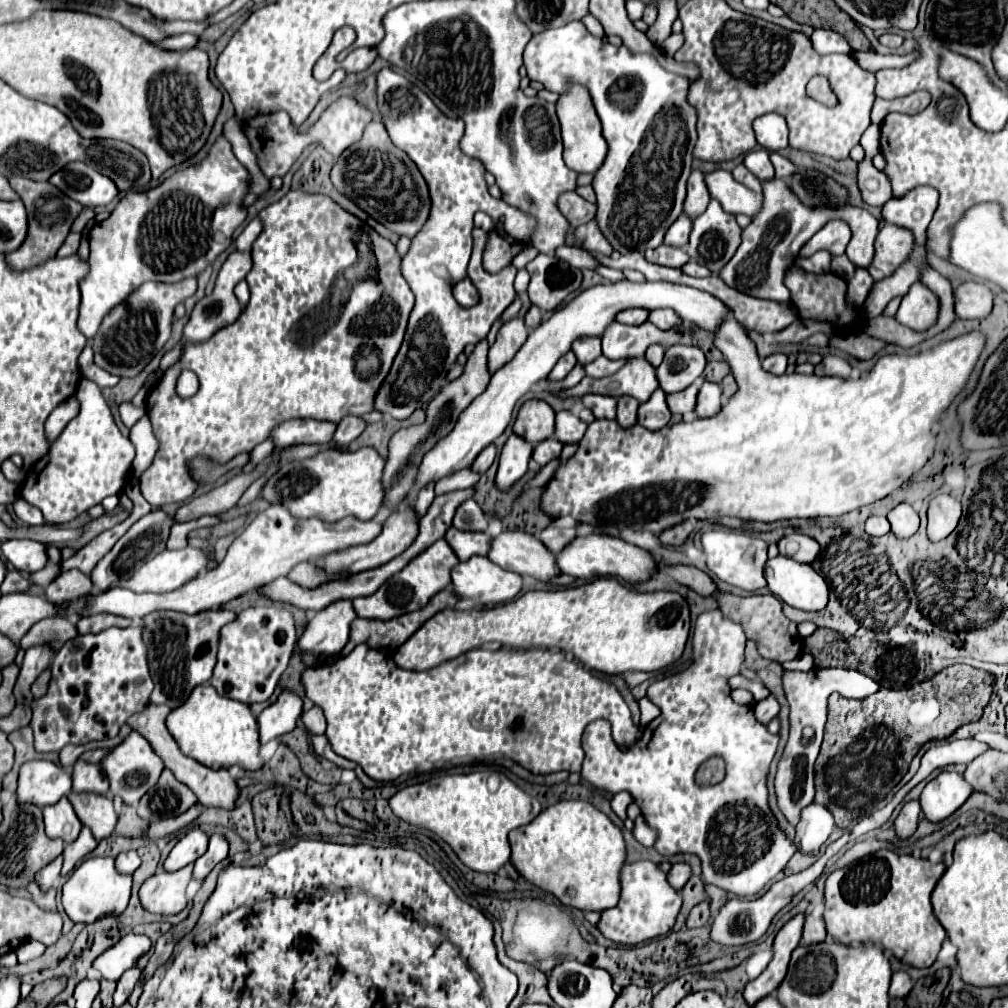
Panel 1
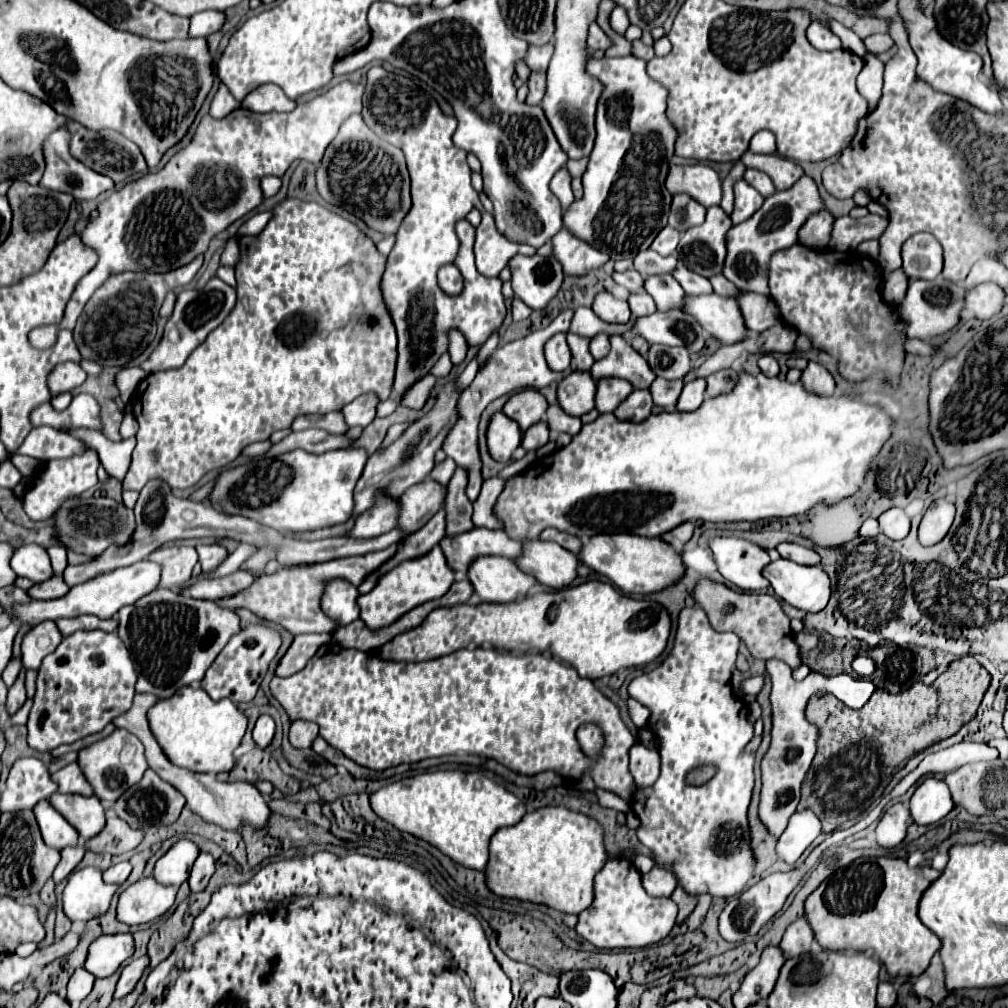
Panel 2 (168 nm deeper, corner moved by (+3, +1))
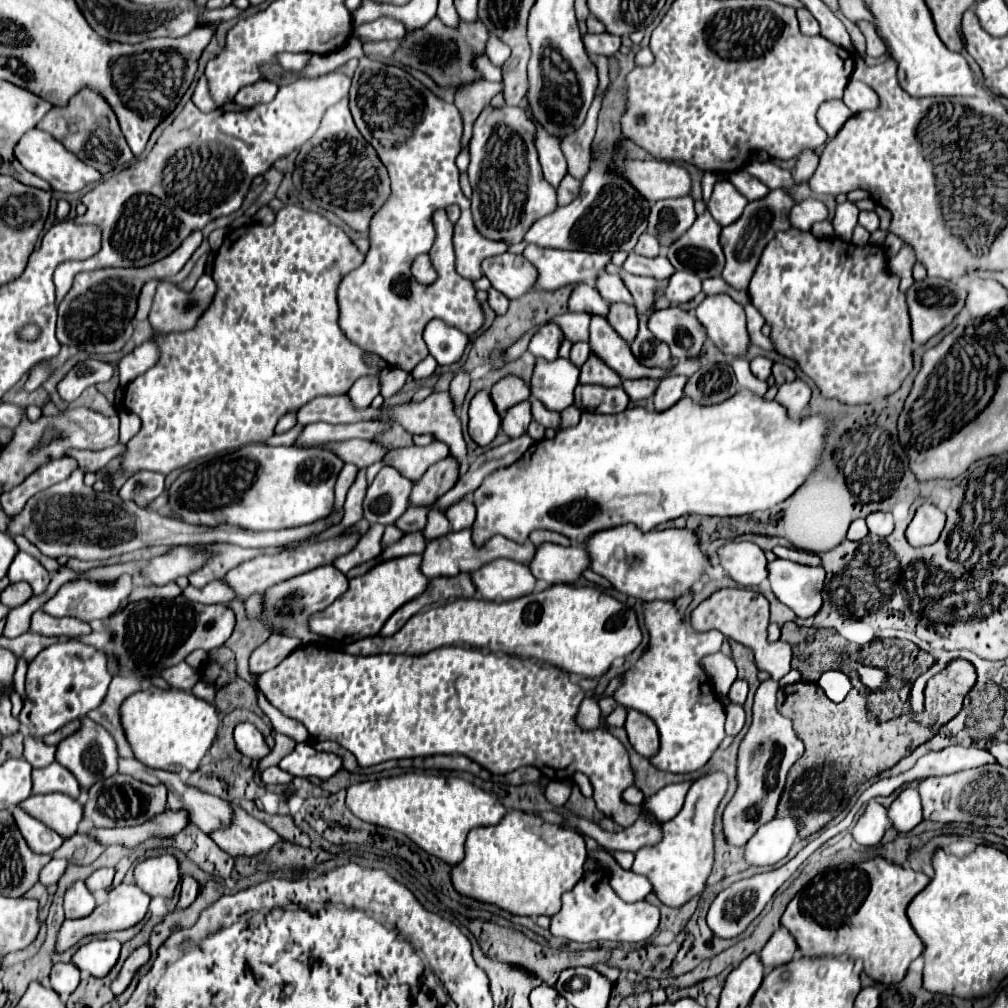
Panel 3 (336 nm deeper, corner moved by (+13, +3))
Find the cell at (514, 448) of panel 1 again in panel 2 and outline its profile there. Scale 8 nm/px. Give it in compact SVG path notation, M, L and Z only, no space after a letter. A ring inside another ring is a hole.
M494 412L486 430L486 442L490 456L502 464L508 464L512 452L522 442L522 430L506 414Z

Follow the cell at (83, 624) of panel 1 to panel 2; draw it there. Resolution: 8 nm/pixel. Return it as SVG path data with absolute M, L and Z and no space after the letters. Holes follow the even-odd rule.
M156 588L132 606L118 612L118 620L102 620L96 616L76 616L60 618L56 626L62 636L70 636L76 630L104 630L116 632L130 652L134 670L138 674L136 692L150 692L156 698L170 698L182 686L200 682L222 652L228 640L240 632L240 618L234 610L216 606L212 600L194 600L172 590Z

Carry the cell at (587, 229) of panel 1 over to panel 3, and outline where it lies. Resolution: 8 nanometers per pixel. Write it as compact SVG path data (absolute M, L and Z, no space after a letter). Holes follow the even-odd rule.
M528 244L524 256L538 268L538 286L556 290L566 284L594 284L598 274L610 262L610 254L572 252L556 248L536 248Z

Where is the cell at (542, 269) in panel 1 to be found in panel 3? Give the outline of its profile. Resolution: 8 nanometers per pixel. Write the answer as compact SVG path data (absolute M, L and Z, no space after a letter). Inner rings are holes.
M500 254L482 262L482 270L492 282L492 288L510 300L530 292L538 280L538 270L520 254Z

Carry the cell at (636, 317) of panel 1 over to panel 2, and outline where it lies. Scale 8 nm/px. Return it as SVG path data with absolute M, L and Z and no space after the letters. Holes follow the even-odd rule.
M600 292L592 304L592 310L598 318L602 318L604 322L618 322L618 324L626 324L630 320L630 308L626 300L620 300L616 296L612 296L610 292Z

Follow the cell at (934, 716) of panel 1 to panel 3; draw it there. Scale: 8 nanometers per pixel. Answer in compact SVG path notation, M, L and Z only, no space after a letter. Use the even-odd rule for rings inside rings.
M952 660L942 672L928 680L924 690L924 712L916 714L910 710L888 722L870 716L870 710L864 704L866 692L858 692L856 688L844 702L836 704L822 692L822 688L818 688L818 684L796 682L786 686L784 702L778 710L794 722L794 732L804 742L806 752L788 772L788 782L776 816L794 816L798 820L800 838L818 832L850 804L860 784L892 768L914 748L936 736L940 726L950 722L962 710L964 696L974 684L976 668L968 660Z

